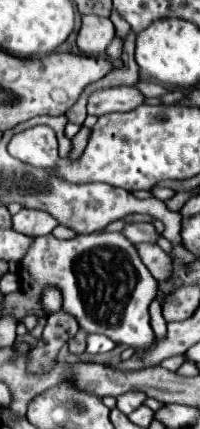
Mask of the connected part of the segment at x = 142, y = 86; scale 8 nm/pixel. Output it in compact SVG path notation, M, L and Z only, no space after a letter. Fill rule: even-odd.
M138 82L136 84L136 88L144 94L144 96L164 96L166 92L168 92L168 88L166 86L162 86L162 84L158 84L158 82Z

